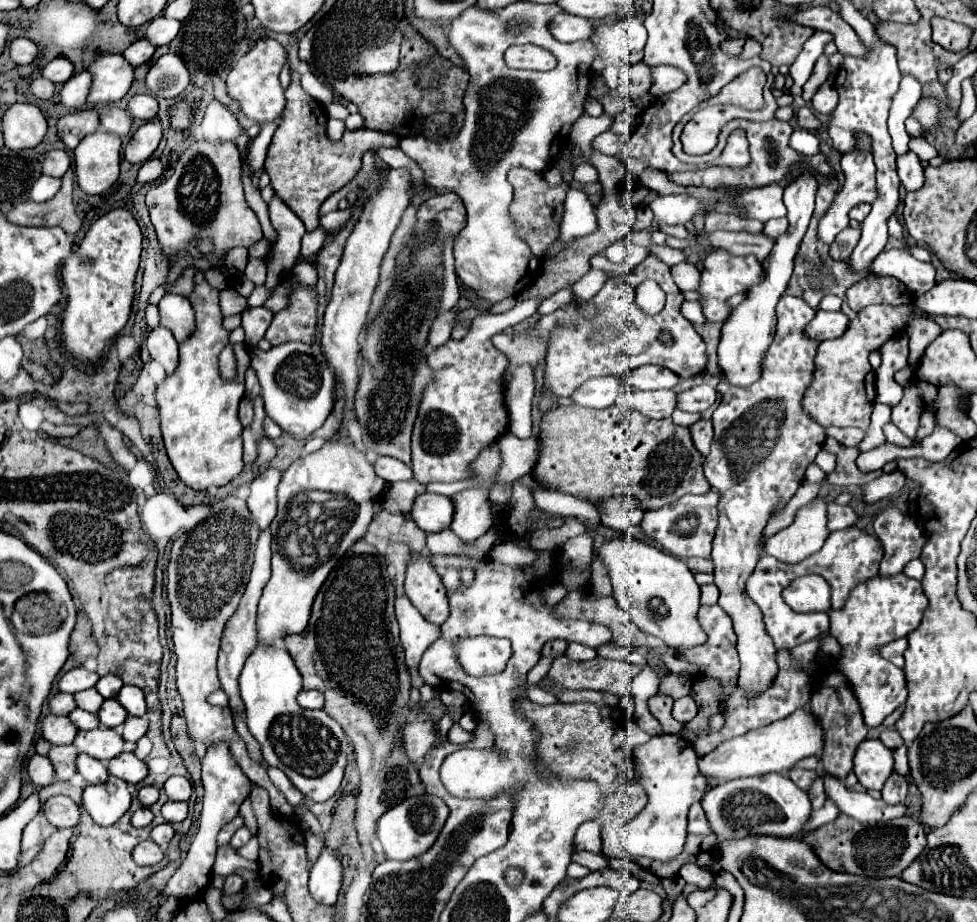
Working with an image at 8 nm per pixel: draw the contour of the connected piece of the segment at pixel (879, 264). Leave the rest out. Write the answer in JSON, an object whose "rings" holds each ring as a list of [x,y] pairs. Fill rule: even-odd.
{"rings":[[[892,248],[884,250],[878,254],[878,258],[870,266],[870,276],[892,276],[902,280],[912,294],[920,296],[926,290],[930,290],[936,280],[934,280],[934,268],[932,264],[920,262],[912,256],[910,248]]]}

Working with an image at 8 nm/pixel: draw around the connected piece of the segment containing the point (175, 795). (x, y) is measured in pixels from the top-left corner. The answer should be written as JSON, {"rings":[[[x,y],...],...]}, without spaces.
{"rings":[[[170,776],[164,784],[164,790],[170,800],[188,800],[192,794],[192,784],[186,776]]]}

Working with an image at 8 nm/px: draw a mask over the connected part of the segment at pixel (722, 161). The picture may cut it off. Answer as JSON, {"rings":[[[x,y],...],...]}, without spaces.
{"rings":[[[742,130],[732,132],[728,146],[724,148],[722,156],[714,162],[714,166],[730,166],[734,170],[746,168],[750,164],[750,154],[748,154],[748,140]]]}

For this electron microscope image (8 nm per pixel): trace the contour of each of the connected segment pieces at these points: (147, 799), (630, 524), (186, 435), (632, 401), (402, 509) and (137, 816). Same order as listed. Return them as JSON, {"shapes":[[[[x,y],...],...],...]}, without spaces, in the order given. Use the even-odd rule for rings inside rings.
{"shapes":[[[[144,786],[144,788],[140,788],[138,800],[140,800],[144,806],[152,806],[152,804],[158,800],[158,788],[154,788],[154,786]]],[[[620,496],[620,498],[614,498],[614,500],[600,502],[598,512],[600,512],[604,526],[620,530],[624,534],[628,534],[634,526],[638,526],[640,520],[642,520],[642,514],[644,514],[644,510],[640,508],[640,504],[634,496],[632,498]]],[[[196,282],[190,294],[190,304],[196,312],[194,334],[180,344],[180,364],[172,376],[166,378],[156,390],[156,402],[162,418],[162,436],[168,458],[180,476],[180,480],[192,490],[208,490],[210,486],[226,486],[232,478],[242,472],[242,424],[238,420],[238,402],[244,396],[244,372],[250,366],[250,354],[246,344],[234,344],[238,376],[232,382],[224,382],[218,372],[218,354],[228,344],[228,332],[222,328],[222,314],[218,306],[218,292],[208,282]]],[[[630,390],[622,394],[616,400],[616,406],[624,406],[630,410],[636,410],[644,416],[650,416],[654,420],[668,418],[676,408],[676,394],[672,390],[666,392],[642,392],[642,390]]],[[[416,480],[394,482],[386,490],[382,506],[392,514],[410,514],[414,498],[420,496],[422,492],[424,492],[424,486],[420,482],[416,482]]],[[[140,808],[140,810],[136,810],[134,814],[132,814],[132,826],[134,828],[144,828],[144,826],[148,826],[150,822],[152,822],[152,812],[150,812],[150,808]]]]}

